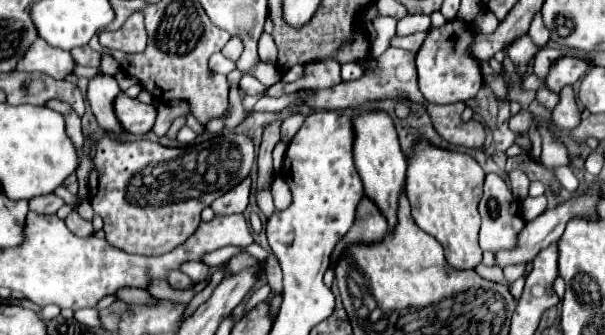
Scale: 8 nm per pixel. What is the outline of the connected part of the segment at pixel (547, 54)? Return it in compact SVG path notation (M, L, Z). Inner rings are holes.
M552 47L540 49L540 53L536 53L534 57L534 73L538 77L544 77L544 73L548 73L550 69L550 63L562 55L576 55L576 53L570 53L568 49L552 49Z

